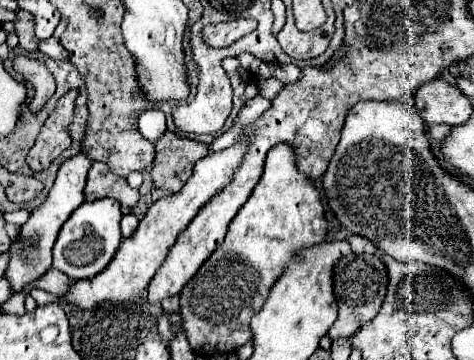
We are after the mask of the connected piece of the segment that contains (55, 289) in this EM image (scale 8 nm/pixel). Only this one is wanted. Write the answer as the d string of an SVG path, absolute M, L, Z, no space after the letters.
M49 269L43 277L39 277L35 283L31 283L31 289L39 287L39 289L43 289L47 293L63 297L63 293L69 291L69 285L71 285L71 279L67 279L65 273L57 271L57 269Z

